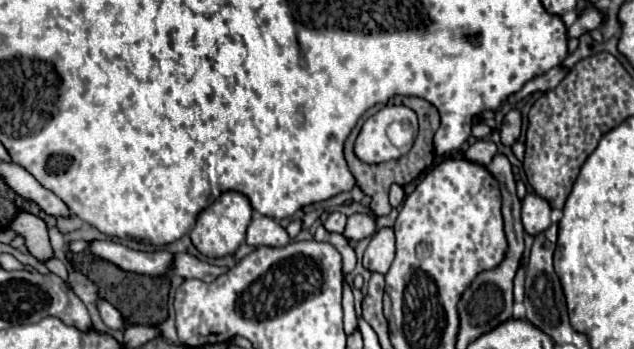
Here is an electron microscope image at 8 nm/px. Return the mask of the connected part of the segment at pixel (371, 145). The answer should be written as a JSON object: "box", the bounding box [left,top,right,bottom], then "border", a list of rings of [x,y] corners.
{"box":[355,106,417,164],"border":[[[407,106],[381,108],[375,116],[371,116],[363,124],[363,128],[355,140],[355,154],[361,162],[377,164],[377,162],[387,162],[387,160],[407,154],[407,150],[411,146],[397,148],[391,144],[391,140],[387,136],[387,126],[391,122],[409,122],[413,126],[413,130],[417,130],[417,114],[411,108],[407,108]]]}

